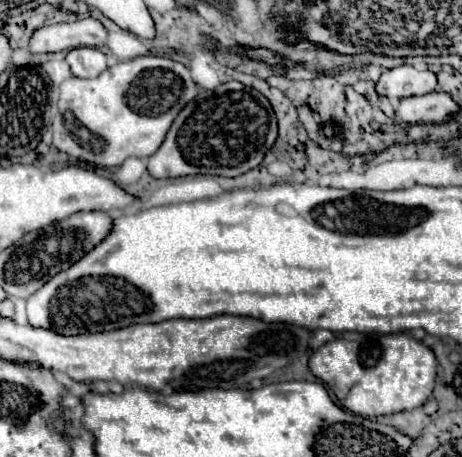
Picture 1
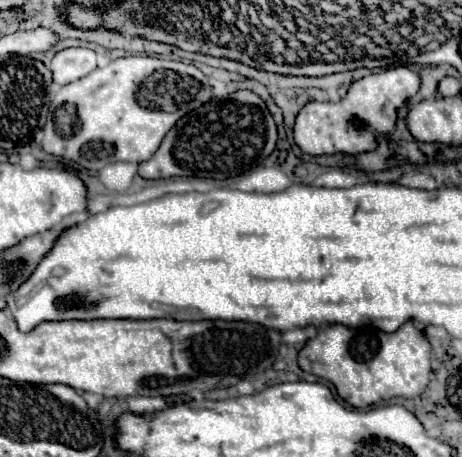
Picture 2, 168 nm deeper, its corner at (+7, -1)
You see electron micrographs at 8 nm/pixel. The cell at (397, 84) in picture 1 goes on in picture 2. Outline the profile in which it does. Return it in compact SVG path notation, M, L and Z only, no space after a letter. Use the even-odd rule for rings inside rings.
M396 66L390 70L382 70L370 76L364 76L360 80L354 80L346 92L344 98L340 98L338 102L308 102L296 116L294 122L294 140L298 144L298 148L304 154L310 156L332 156L332 154L362 154L362 152L370 152L378 146L378 140L392 134L394 132L394 124L396 124L396 116L398 116L398 108L412 98L420 88L420 78L418 74L414 74L410 68L406 66Z

